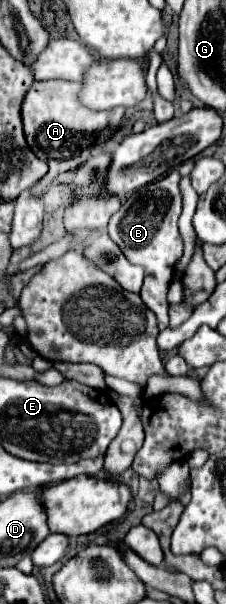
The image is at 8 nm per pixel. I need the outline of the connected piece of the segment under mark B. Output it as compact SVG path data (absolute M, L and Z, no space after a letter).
M174 170L168 176L150 182L146 188L132 192L124 202L122 208L110 218L108 234L118 244L122 254L132 262L144 268L146 278L140 292L142 302L156 314L158 328L168 328L168 286L174 276L174 266L182 258L184 246L182 236L178 232L178 216L182 210L182 194L178 188L180 174Z

